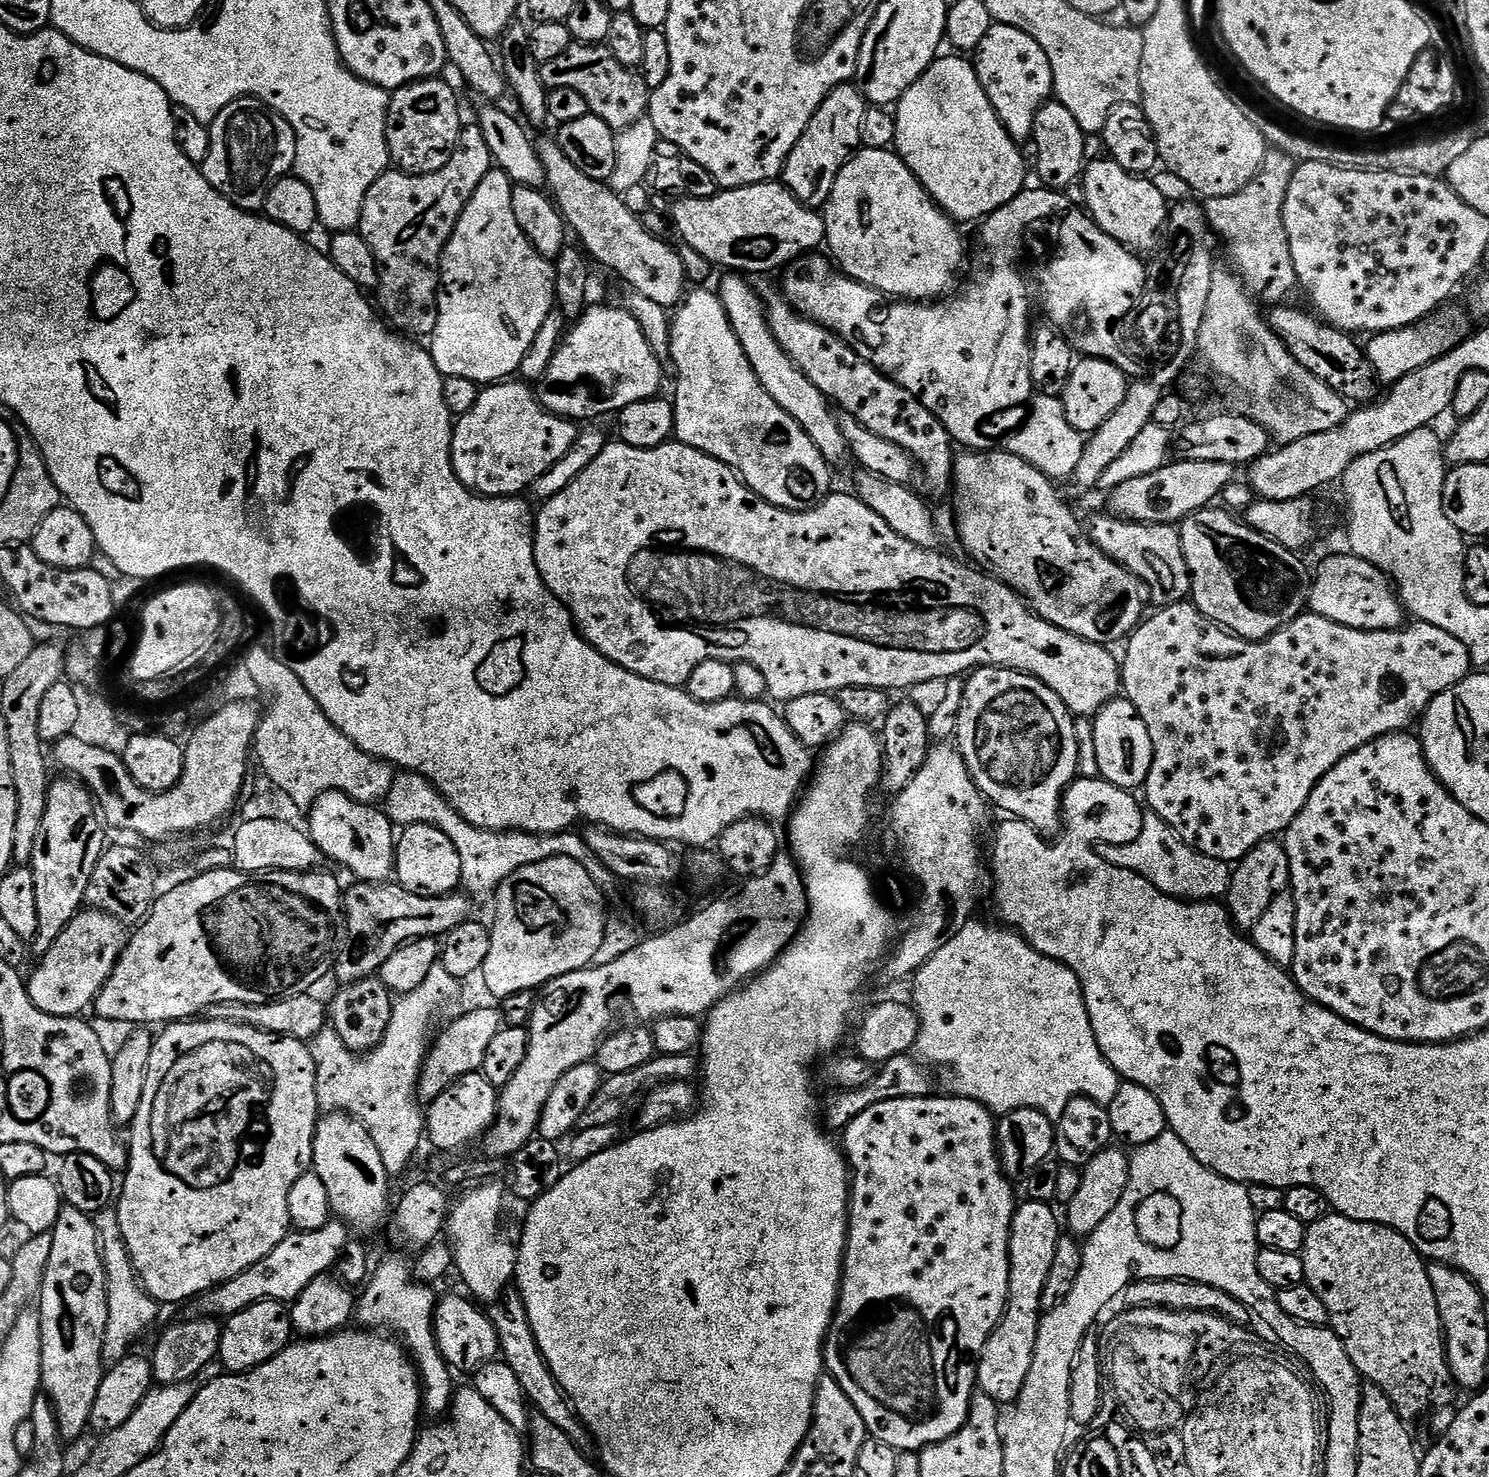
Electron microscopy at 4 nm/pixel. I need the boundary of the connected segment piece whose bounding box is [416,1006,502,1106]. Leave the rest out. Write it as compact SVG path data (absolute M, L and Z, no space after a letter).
M499 1007L472 1008L452 1020L440 1032L440 1037L431 1041L428 1055L424 1057L424 1065L420 1067L420 1077L416 1083L416 1099L421 1105L427 1106L442 1094L454 1082L458 1082L466 1074L480 1071L482 1058L486 1058L486 1050L494 1034L502 1026Z

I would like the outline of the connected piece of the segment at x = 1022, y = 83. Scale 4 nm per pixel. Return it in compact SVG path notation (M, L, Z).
M993 23L992 29L986 34L986 38L982 38L979 48L974 53L974 67L982 90L986 90L1005 130L1017 142L1031 141L1034 118L1040 107L1049 103L1050 97L1053 95L1052 67L1050 58L1046 58L1046 50L1042 50L1042 46L1038 46L1038 42L1034 42L1034 38L1030 38L1030 34L1026 34L1014 26Z

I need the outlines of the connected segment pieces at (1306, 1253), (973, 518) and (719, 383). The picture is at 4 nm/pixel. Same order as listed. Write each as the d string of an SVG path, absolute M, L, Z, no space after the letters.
M1329 1214L1318 1222L1308 1225L1302 1255L1304 1257L1304 1283L1312 1287L1314 1294L1318 1294L1318 1298L1322 1298L1322 1303L1326 1305L1328 1311L1328 1324L1332 1331L1338 1334L1342 1346L1346 1346L1346 1354L1350 1354L1350 1362L1354 1362L1354 1366L1360 1372L1361 1377L1367 1383L1375 1384L1376 1387L1383 1390L1392 1399L1394 1406L1400 1412L1400 1417L1405 1422L1413 1422L1412 1420L1418 1419L1419 1416L1426 1415L1431 1408L1446 1407L1452 1400L1454 1381L1446 1358L1446 1350L1444 1349L1444 1328L1440 1324L1438 1298L1434 1298L1434 1286L1430 1282L1428 1264L1425 1257L1420 1255L1418 1249L1401 1232L1396 1231L1394 1228L1384 1228L1381 1224L1367 1224L1366 1222L1351 1220L1339 1214Z
M1000 450L1000 452L968 452L965 456L957 455L955 457L954 488L955 484L957 492L956 528L960 531L960 540L964 543L965 550L977 560L975 563L987 575L995 576L1005 586L1020 593L1036 615L1041 616L1046 622L1050 622L1070 634L1080 636L1083 640L1089 640L1095 644L1105 646L1112 646L1115 640L1120 640L1120 642L1127 641L1128 637L1136 631L1137 626L1141 624L1145 619L1146 613L1149 611L1148 604L1151 605L1153 603L1151 590L1130 570L1126 570L1118 562L1114 562L1092 541L1089 529L1085 525L1084 528L1080 525L1080 520L1072 513L1071 506L1060 497L1060 492L1056 489L1059 487L1053 481L1049 480L1046 474L1034 470L1034 466L1030 466L1030 462L1022 462L1022 458L1018 458L1006 450Z
M696 288L693 292L691 289L675 309L671 322L670 364L676 367L676 396L672 406L676 415L675 439L718 458L739 472L740 479L751 492L774 506L791 512L817 508L833 491L833 469L818 446L814 446L806 430L802 430L802 426L798 426L798 422L794 422L794 418L790 418L790 414L786 414L786 410L782 410L782 406L778 406L778 402L774 402L774 398L762 390L762 382L758 382L758 374L754 374L746 358L746 350L742 350L742 342L738 342L734 326L730 326L730 318L719 295L715 291L707 292L704 288Z

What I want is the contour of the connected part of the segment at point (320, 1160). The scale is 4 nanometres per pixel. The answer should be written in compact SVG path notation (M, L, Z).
M329 1112L321 1115L320 1119L316 1122L316 1133L314 1134L314 1150L312 1151L312 1166L311 1171L318 1174L318 1178L322 1178L322 1182L326 1182L326 1194L330 1194L330 1206L332 1207L333 1219L328 1221L322 1230L310 1230L309 1232L297 1232L295 1230L289 1231L288 1236L282 1242L278 1242L278 1246L274 1246L274 1250L270 1250L270 1254L266 1254L266 1258L262 1258L262 1262L254 1262L254 1266L250 1266L250 1270L246 1270L242 1274L238 1274L234 1278L230 1278L224 1284L219 1284L217 1288L212 1288L209 1292L205 1292L203 1296L199 1297L198 1305L205 1317L208 1318L227 1318L238 1314L242 1310L246 1310L250 1306L254 1306L258 1302L263 1300L279 1300L281 1302L291 1302L300 1297L302 1290L306 1290L306 1286L310 1286L310 1282L314 1282L314 1278L331 1273L335 1269L337 1260L340 1259L340 1255L344 1253L344 1247L350 1242L350 1236L348 1236L348 1228L344 1224L339 1224L338 1220L345 1220L348 1224L353 1224L356 1228L376 1228L380 1223L385 1220L390 1212L390 1204L388 1208L388 1183L390 1183L390 1177L386 1166L382 1166L382 1154L378 1154L378 1146L374 1146L374 1142L370 1138L370 1134L366 1130L366 1126L362 1126L362 1122L358 1122L353 1116L348 1116L345 1112Z

